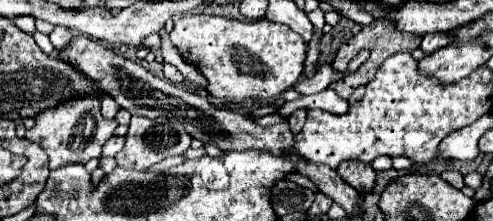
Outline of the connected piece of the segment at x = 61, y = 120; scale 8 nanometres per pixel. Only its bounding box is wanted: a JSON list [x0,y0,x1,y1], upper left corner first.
[25,95,117,169]

